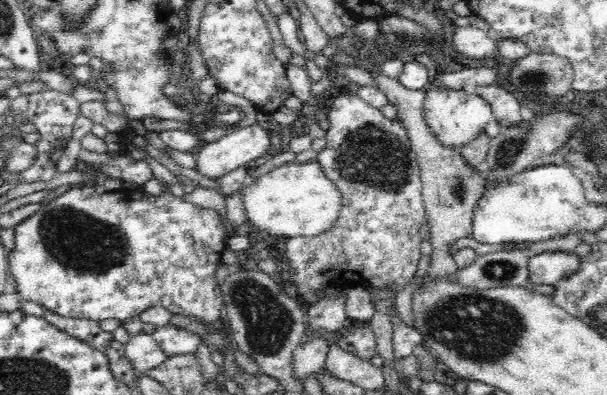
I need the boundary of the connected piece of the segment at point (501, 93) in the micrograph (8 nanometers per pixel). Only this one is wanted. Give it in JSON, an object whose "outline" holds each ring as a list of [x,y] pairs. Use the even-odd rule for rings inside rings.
{"outline":[[[501,84],[476,87],[474,92],[491,104],[493,118],[501,124],[502,128],[510,128],[522,122],[520,101]]]}

